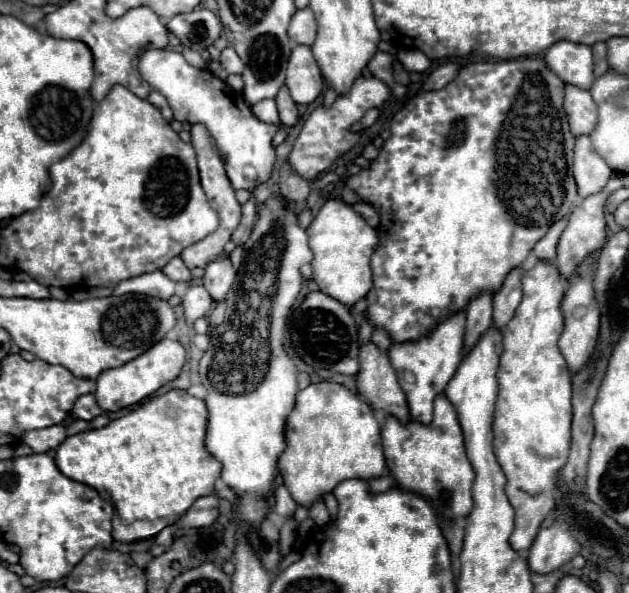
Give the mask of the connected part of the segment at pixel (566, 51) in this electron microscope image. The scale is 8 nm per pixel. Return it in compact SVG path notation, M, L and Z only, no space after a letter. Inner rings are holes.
M557 42L545 52L549 68L567 84L589 88L593 76L593 52L591 46L575 42Z

